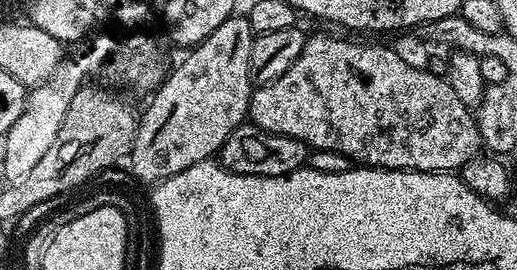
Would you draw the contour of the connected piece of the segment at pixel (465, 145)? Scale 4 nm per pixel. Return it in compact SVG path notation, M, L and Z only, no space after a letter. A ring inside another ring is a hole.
M312 35L306 38L303 45L303 53L283 77L279 77L270 83L262 83L252 92L249 103L248 118L259 129L267 129L267 133L279 133L287 137L295 137L295 141L303 141L310 149L315 151L334 151L343 153L354 164L367 167L385 167L388 171L448 171L450 173L460 172L467 161L476 159L482 150L481 134L477 128L477 120L474 112L455 94L455 89L445 77L431 73L428 69L411 69L398 57L392 46L379 47L375 43L356 43L353 39L340 39L337 35Z

